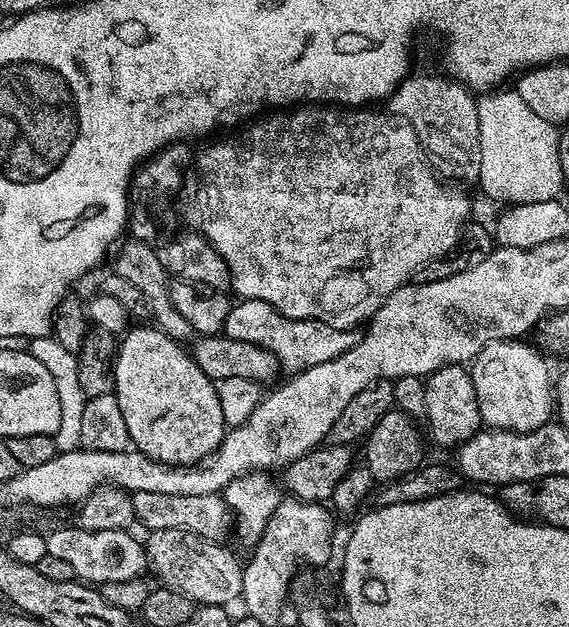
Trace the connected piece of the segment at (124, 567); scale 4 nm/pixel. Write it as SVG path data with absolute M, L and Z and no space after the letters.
M78 526L55 528L46 533L47 554L53 558L61 558L61 562L69 562L75 577L92 586L102 586L109 582L129 582L140 579L149 568L144 541L130 536L131 534L127 530L90 532Z

